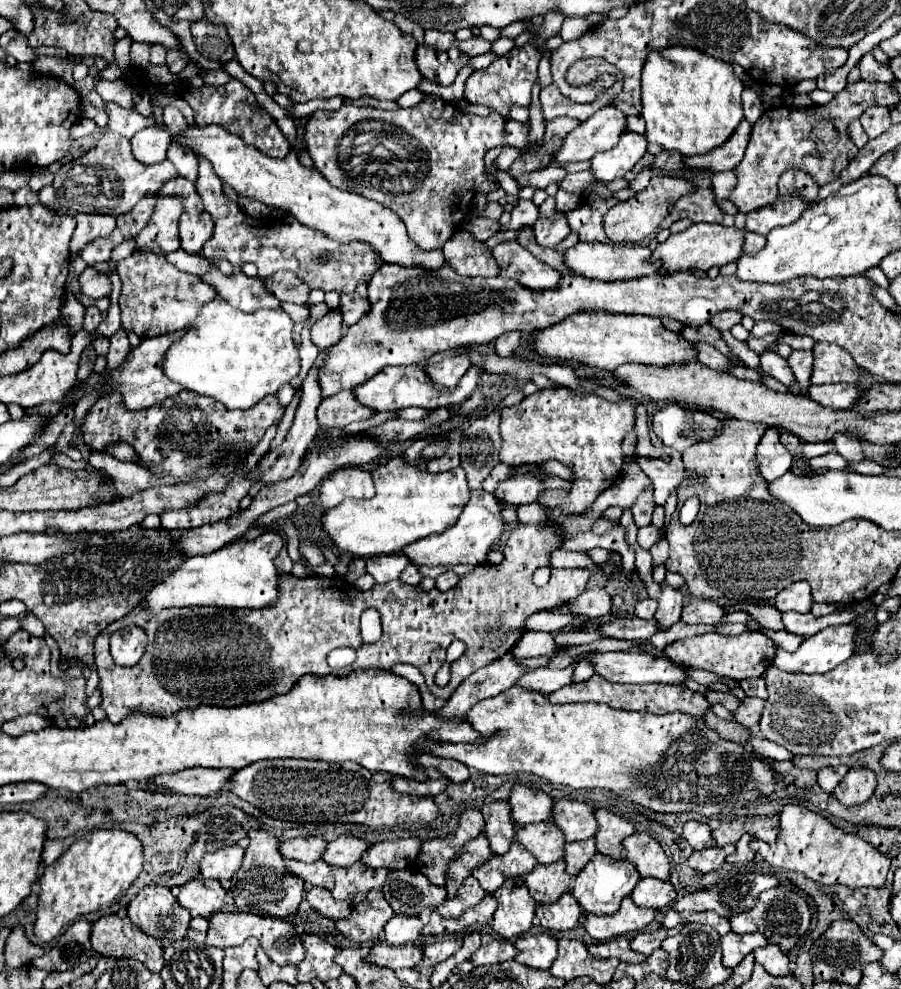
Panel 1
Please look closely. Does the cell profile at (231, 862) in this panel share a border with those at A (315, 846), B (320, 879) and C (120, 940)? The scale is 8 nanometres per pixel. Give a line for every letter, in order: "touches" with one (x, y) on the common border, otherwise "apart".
A: apart
B: apart
C: apart

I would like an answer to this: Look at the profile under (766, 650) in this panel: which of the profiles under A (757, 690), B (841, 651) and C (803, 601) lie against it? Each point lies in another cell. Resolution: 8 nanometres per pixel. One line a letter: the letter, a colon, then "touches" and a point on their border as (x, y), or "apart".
A: touches (750, 677)
B: touches (774, 655)
C: apart

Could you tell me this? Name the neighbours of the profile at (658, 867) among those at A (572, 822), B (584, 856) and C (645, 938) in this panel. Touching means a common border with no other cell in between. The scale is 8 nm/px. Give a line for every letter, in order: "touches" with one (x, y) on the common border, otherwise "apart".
A: apart
B: apart
C: apart

